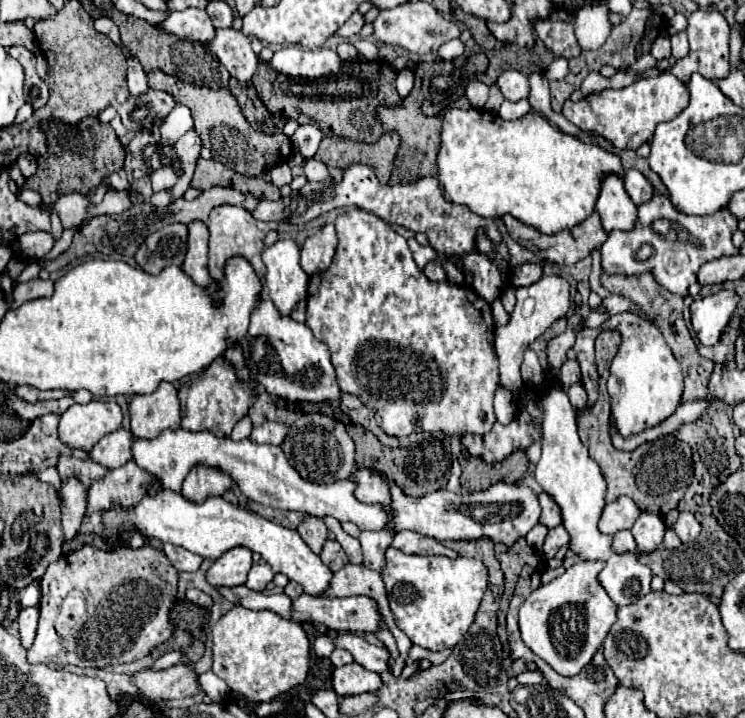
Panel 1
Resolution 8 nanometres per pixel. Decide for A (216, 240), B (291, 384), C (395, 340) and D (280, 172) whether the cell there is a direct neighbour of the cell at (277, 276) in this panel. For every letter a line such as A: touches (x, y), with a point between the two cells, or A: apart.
A: touches (263, 262)
B: touches (274, 304)
C: touches (306, 288)
D: apart

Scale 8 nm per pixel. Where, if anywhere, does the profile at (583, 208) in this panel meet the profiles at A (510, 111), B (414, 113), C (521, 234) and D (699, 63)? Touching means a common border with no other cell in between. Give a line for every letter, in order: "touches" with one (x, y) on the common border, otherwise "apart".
A: touches (513, 119)
B: touches (439, 144)
C: touches (539, 229)
D: apart

